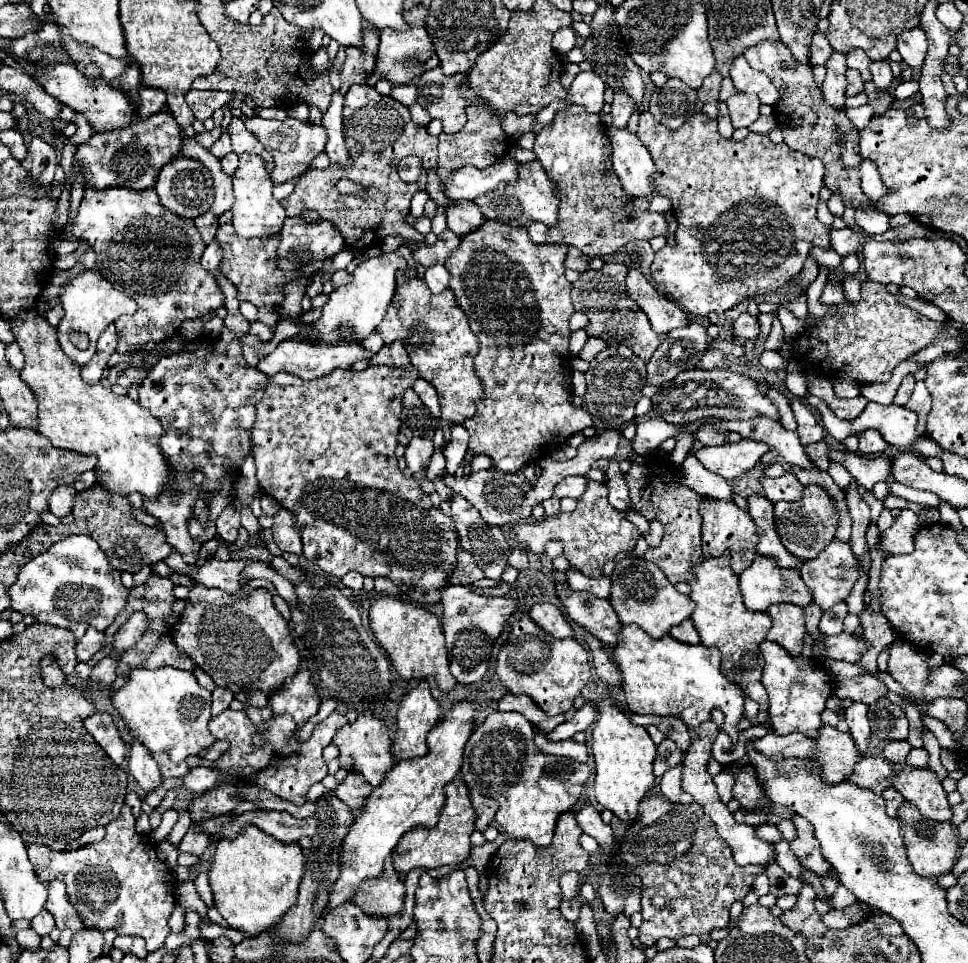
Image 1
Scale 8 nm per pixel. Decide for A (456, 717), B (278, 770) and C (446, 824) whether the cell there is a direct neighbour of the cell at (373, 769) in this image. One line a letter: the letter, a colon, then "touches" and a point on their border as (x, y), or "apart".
A: touches (384, 776)
B: touches (339, 730)
C: apart

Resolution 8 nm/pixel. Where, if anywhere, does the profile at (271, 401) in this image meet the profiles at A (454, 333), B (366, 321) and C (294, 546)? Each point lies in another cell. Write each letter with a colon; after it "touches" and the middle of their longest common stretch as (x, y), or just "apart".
A: touches (416, 368)
B: apart
C: touches (295, 527)

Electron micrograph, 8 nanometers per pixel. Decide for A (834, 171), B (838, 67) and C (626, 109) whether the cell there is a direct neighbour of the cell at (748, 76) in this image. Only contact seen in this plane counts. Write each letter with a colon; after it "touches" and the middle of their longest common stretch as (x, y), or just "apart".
A: touches (766, 76)
B: apart
C: apart

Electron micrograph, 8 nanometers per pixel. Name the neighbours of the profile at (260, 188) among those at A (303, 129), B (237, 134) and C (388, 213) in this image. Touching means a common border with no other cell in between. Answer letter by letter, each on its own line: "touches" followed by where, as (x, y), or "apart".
A: touches (270, 177)
B: touches (258, 156)
C: touches (283, 208)

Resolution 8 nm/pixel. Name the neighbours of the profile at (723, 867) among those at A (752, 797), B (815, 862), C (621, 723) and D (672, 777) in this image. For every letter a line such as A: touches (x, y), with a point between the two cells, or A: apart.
A: apart
B: apart
C: touches (638, 807)
D: touches (671, 800)

